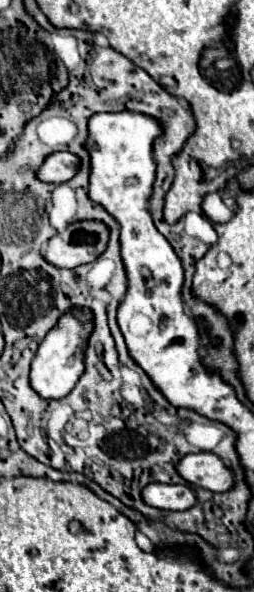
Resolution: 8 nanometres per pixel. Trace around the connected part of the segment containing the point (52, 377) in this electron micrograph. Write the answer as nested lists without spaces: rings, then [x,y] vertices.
[[[85,311],[85,313],[65,313],[57,323],[57,327],[47,333],[47,337],[43,339],[41,347],[37,349],[31,361],[31,373],[29,373],[29,385],[41,399],[59,401],[71,393],[71,389],[75,387],[75,383],[85,371],[83,353],[85,353],[85,343],[89,339],[91,329],[93,325]]]

